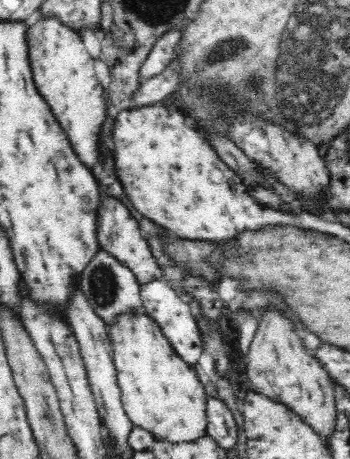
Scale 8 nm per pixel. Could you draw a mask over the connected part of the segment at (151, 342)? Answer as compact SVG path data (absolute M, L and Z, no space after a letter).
M144 311L122 313L116 323L108 326L108 338L114 352L114 366L118 370L118 386L122 390L122 405L133 425L149 431L158 441L180 443L196 441L207 434L206 393L194 367L189 366L163 336L158 324Z

